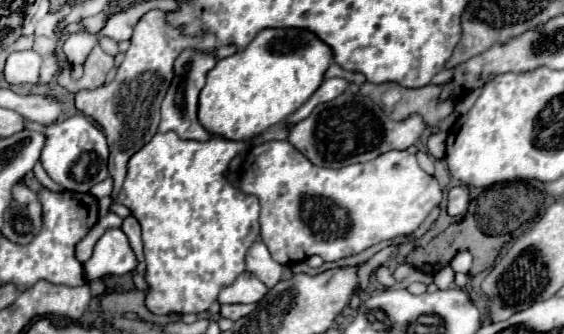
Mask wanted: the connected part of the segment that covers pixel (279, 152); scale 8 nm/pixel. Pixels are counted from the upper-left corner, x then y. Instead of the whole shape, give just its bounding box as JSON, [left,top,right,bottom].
[239,141,443,265]

